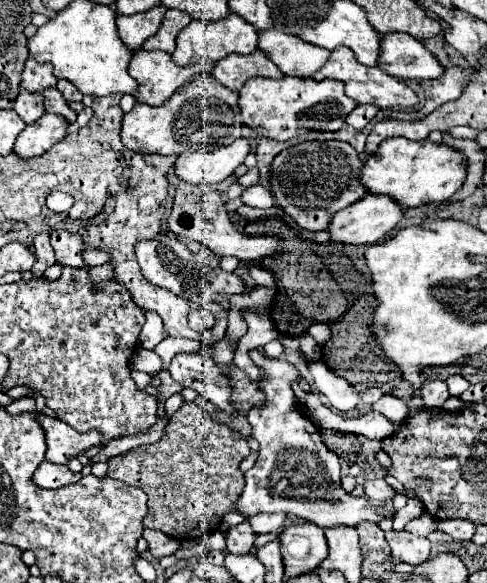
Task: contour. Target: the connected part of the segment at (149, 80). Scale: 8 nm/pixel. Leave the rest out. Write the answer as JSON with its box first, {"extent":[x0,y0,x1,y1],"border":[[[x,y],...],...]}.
{"extent":[129,48,213,106],"border":[[[139,48],[135,50],[133,60],[129,62],[129,76],[133,76],[139,84],[137,92],[133,92],[133,98],[149,106],[161,106],[191,76],[211,70],[213,62],[199,62],[181,68],[171,60],[167,52],[147,52]]]}

